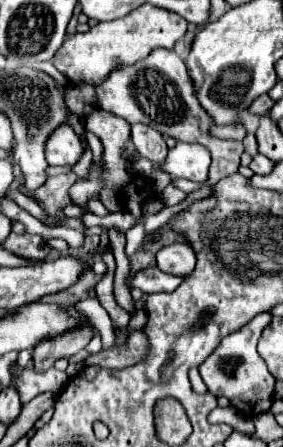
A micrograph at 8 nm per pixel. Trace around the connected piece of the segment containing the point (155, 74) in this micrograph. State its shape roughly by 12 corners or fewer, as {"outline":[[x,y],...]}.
{"outline":[[154,49],[96,87],[98,105],[212,153],[208,180],[238,171],[244,147],[210,135],[184,61]]}

